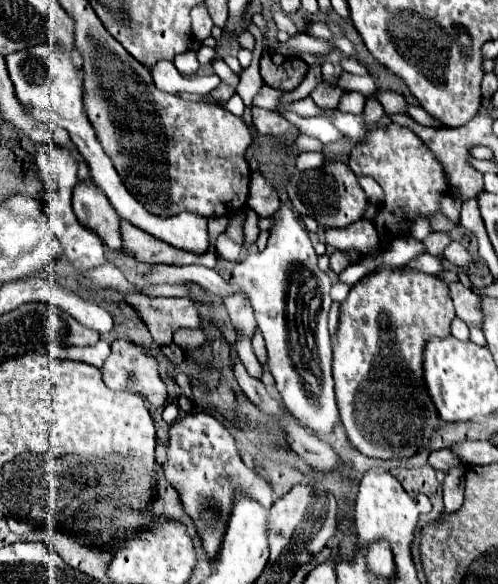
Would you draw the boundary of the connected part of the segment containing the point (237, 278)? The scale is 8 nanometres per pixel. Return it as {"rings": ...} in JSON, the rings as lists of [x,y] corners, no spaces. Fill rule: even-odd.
{"rings":[[[282,205],[280,211],[274,215],[274,227],[270,231],[270,239],[264,251],[256,253],[254,257],[244,257],[234,265],[232,279],[222,281],[222,277],[208,267],[202,265],[188,265],[188,267],[176,267],[176,265],[152,265],[146,273],[148,283],[196,283],[204,289],[208,289],[214,295],[228,297],[234,293],[244,293],[248,301],[252,303],[258,329],[266,341],[266,351],[268,351],[268,371],[272,373],[276,381],[276,389],[282,397],[284,407],[304,423],[314,433],[334,433],[334,429],[340,423],[338,417],[338,407],[334,399],[334,381],[332,381],[332,349],[330,349],[330,333],[328,333],[328,309],[332,305],[330,301],[330,279],[324,271],[318,269],[316,265],[316,253],[310,243],[308,231],[298,225],[294,213]]]}

